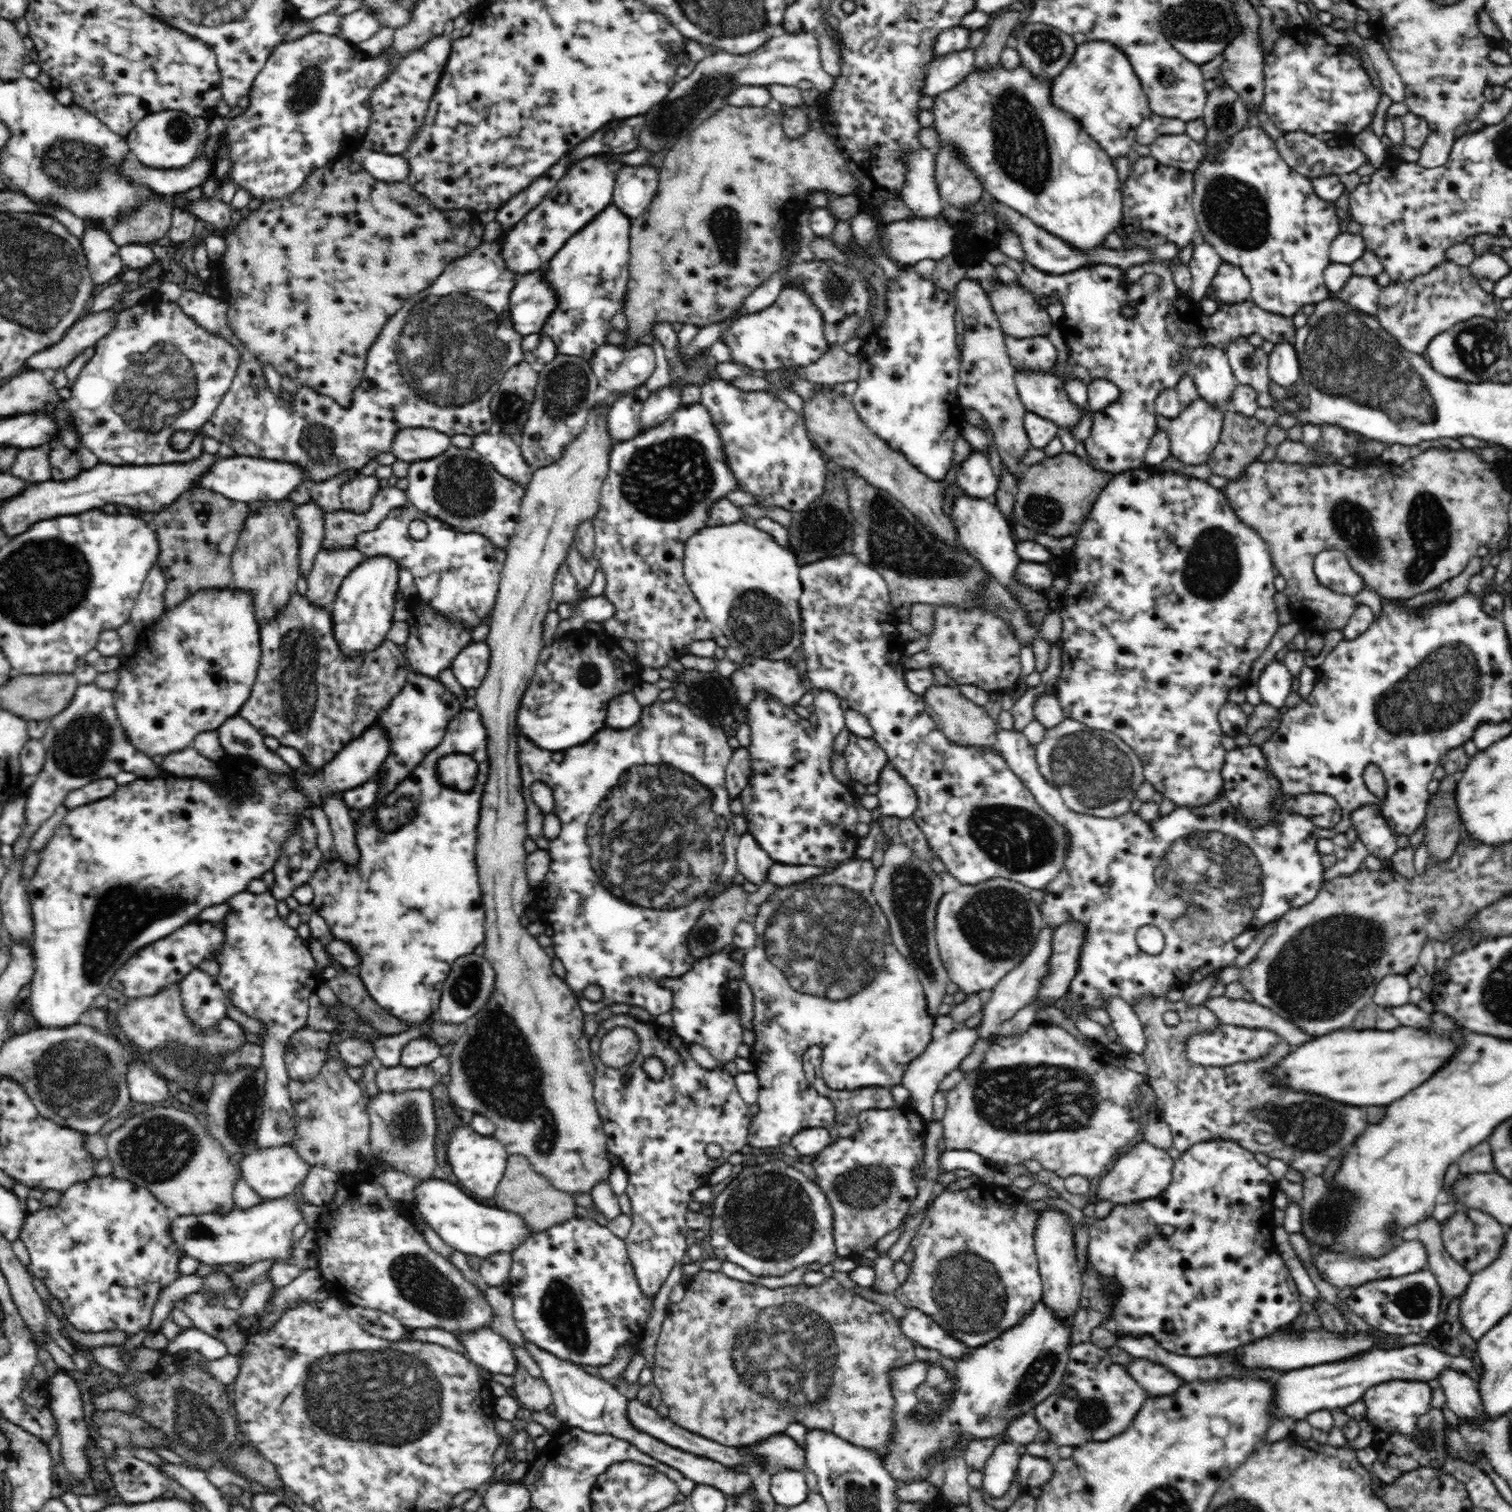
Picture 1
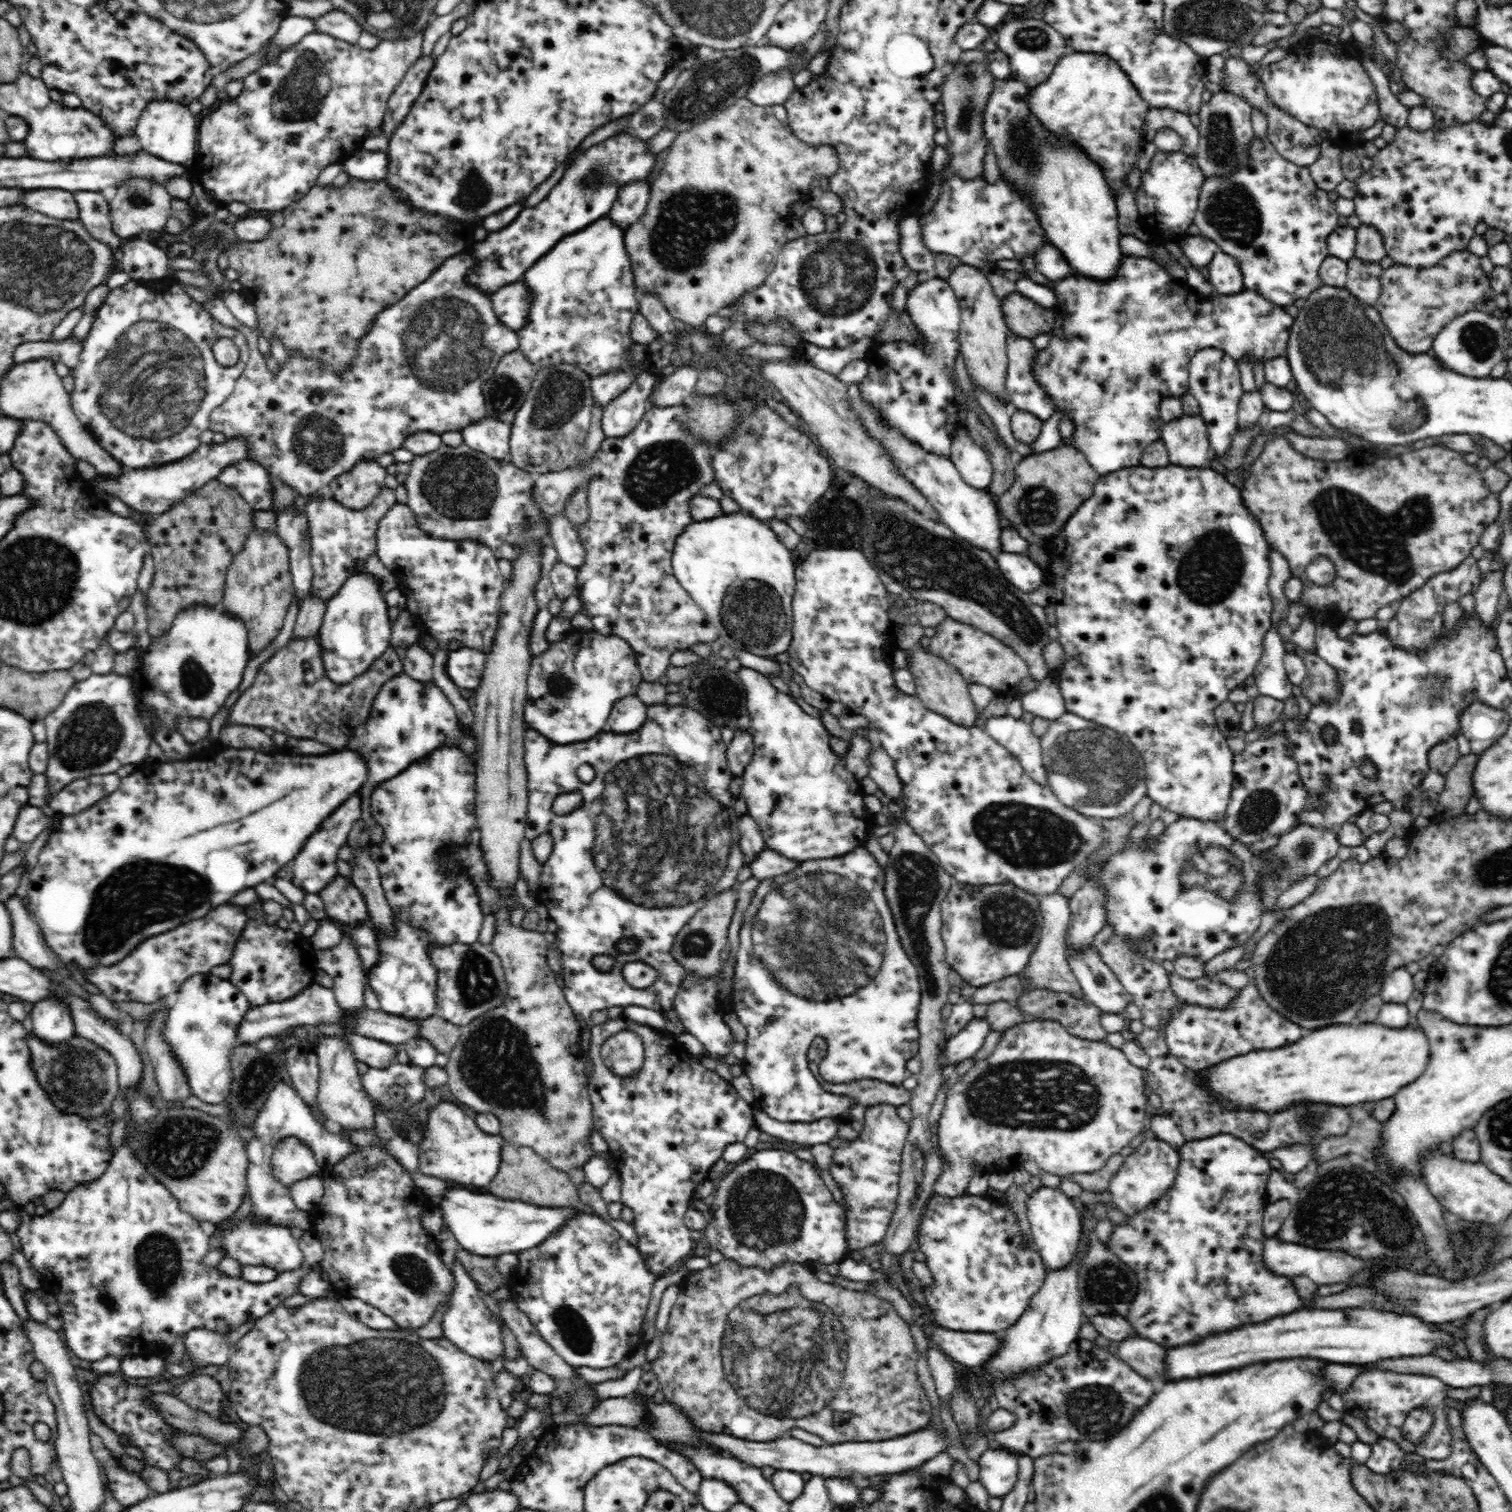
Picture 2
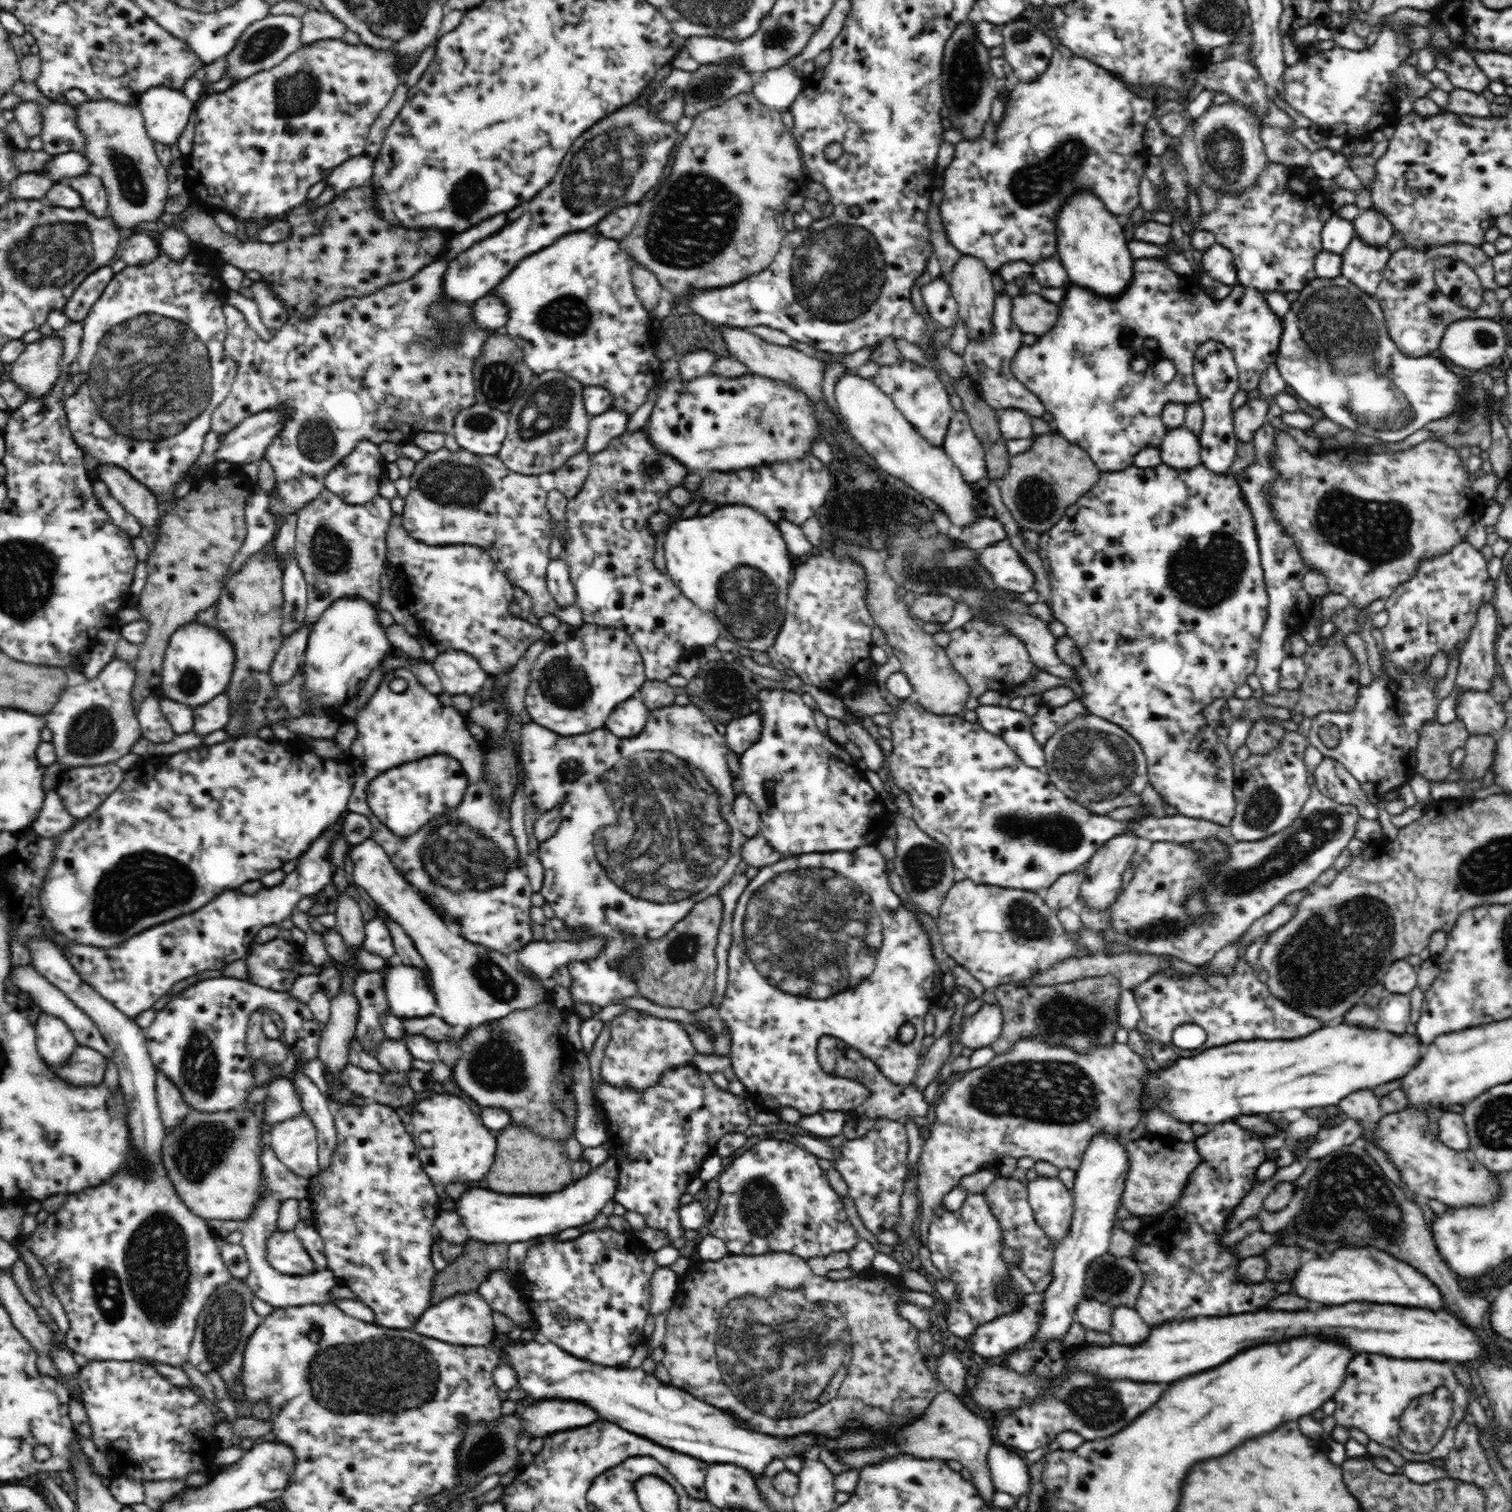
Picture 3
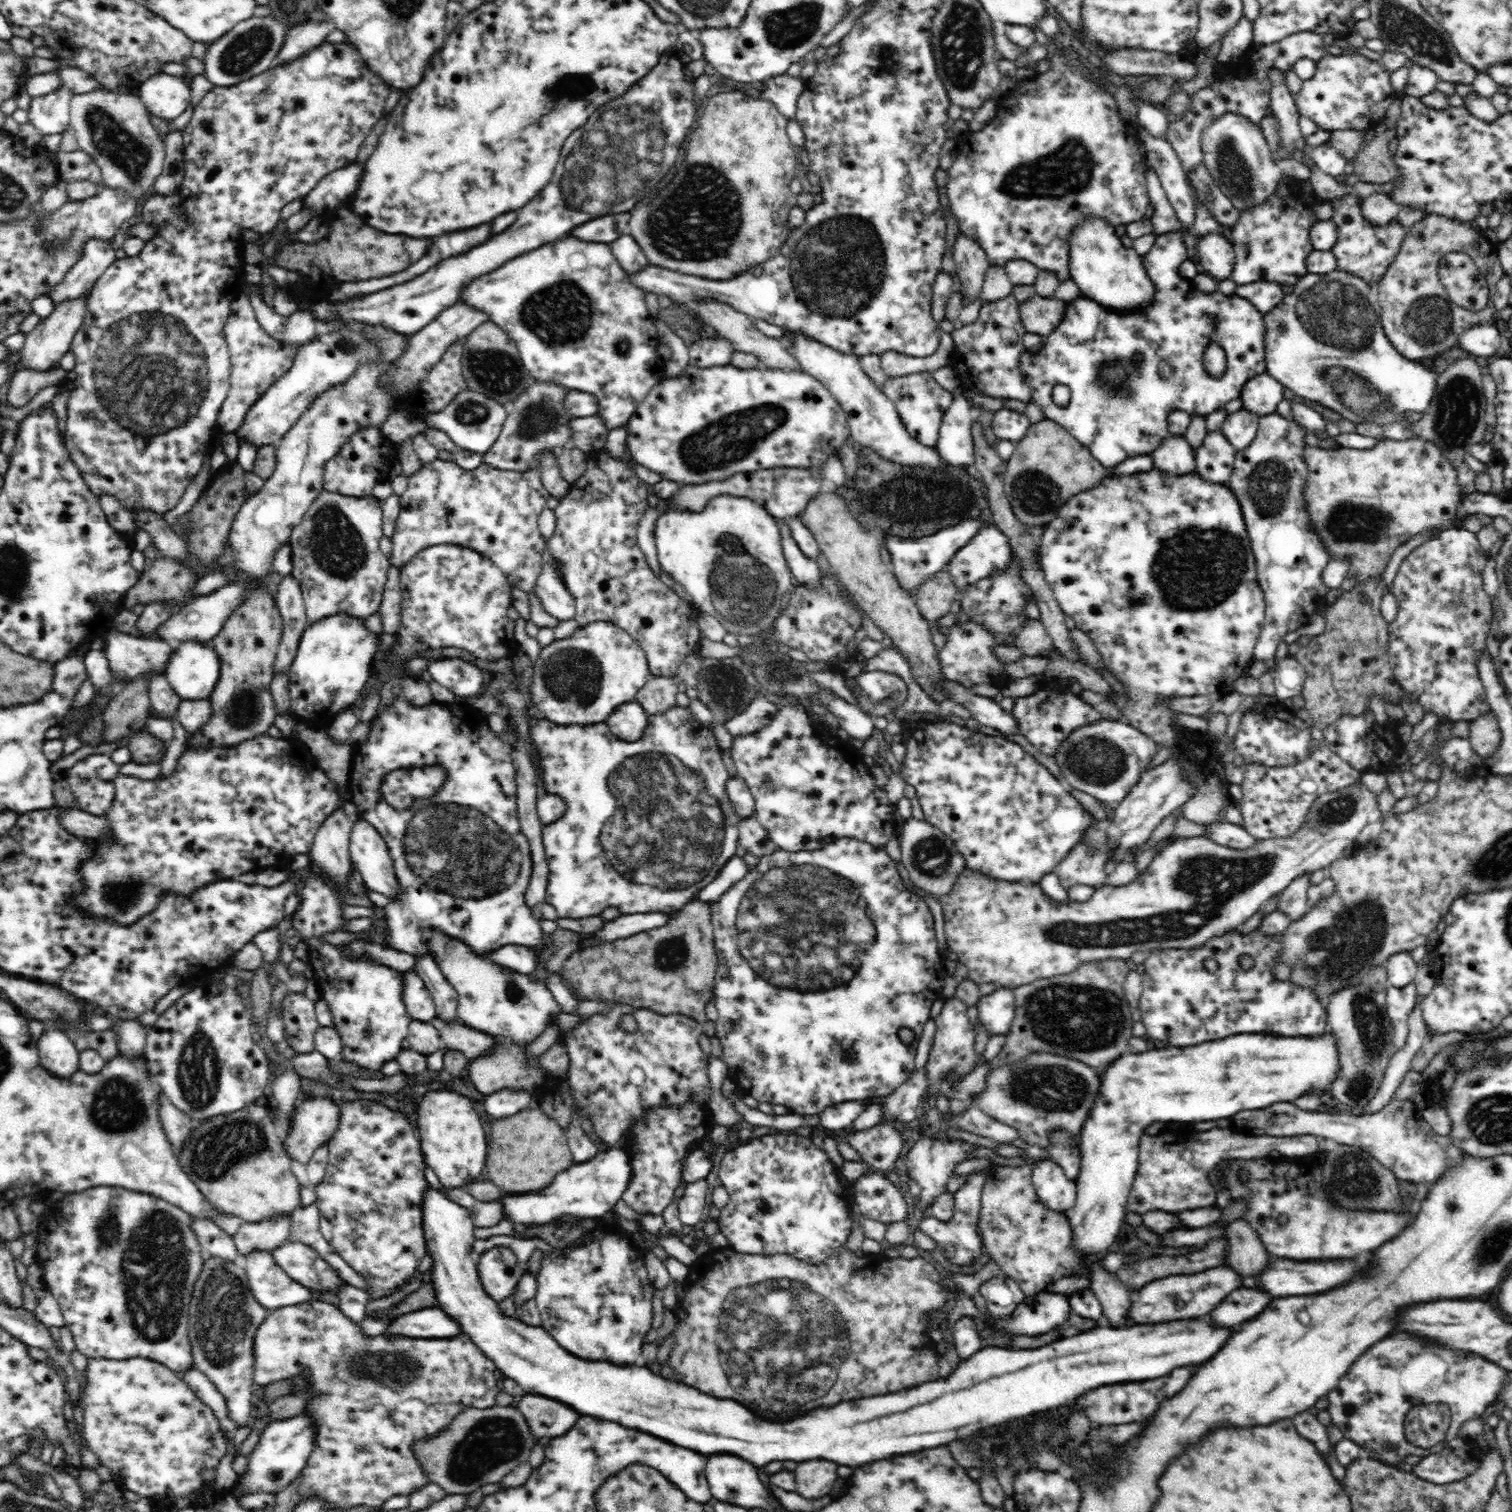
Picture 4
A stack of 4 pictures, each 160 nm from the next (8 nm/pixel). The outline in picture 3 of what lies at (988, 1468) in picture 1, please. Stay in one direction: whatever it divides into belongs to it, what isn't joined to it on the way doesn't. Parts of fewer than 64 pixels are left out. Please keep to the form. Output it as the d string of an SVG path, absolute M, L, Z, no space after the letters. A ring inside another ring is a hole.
M994 1443L990 1447L987 1463L998 1492L1007 1492L1015 1498L1029 1493L1032 1473L1026 1459L1022 1459L1017 1450Z

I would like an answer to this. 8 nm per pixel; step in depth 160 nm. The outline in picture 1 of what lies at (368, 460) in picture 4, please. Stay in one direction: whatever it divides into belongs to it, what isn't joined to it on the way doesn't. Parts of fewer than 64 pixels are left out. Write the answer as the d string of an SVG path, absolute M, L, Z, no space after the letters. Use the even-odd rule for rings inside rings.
M356 471L347 475L346 484L342 484L338 498L345 510L360 514L370 510L373 498L379 490L379 479L372 474L366 476Z

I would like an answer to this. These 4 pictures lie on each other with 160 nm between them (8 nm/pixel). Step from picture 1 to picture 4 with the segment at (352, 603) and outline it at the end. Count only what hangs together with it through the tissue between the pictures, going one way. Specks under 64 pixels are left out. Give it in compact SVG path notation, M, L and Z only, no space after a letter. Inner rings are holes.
M339 612L332 616L317 620L309 625L302 633L297 654L288 670L290 675L290 710L299 716L310 716L316 718L316 714L324 716L328 714L328 708L332 706L332 712L346 712L347 708L360 698L362 690L366 688L366 682L370 678L370 672L380 655L379 635L370 632L360 617L352 616L348 613Z

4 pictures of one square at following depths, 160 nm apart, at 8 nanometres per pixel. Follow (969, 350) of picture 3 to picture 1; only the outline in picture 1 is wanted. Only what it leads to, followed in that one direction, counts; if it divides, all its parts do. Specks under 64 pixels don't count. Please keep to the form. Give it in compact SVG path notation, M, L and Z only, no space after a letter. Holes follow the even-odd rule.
M1016 368L1015 386L1026 412L1032 411L1034 414L1051 420L1055 422L1058 427L1066 428L1068 432L1071 432L1072 428L1080 422L1084 410L1078 409L1078 406L1070 401L1065 390L1064 380L1054 375L1052 372Z

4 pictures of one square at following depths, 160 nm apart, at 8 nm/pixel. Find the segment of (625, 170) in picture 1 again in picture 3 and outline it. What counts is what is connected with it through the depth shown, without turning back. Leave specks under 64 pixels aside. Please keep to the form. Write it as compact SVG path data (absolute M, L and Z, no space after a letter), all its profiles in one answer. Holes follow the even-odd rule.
M638 203L627 204L615 208L598 224L595 224L595 227L604 237L608 236L608 238L622 242L625 236L634 228L638 218L640 218Z

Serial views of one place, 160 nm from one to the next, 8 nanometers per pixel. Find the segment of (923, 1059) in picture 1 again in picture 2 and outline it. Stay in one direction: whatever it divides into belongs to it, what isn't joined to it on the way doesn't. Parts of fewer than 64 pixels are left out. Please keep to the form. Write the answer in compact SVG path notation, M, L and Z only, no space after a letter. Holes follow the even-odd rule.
M972 1018L958 1034L946 1040L945 1048L939 1054L939 1066L944 1071L950 1064L957 1065L962 1060L973 1058L990 1031L986 1018Z

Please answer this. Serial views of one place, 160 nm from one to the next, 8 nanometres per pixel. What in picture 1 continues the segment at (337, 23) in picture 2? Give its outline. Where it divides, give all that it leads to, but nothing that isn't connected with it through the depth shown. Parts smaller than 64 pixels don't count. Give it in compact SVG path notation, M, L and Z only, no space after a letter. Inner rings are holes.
M364 6L359 10L342 16L340 21L342 21L344 40L348 40L351 44L357 44L372 38L383 27L382 23L378 21L378 17L368 7Z

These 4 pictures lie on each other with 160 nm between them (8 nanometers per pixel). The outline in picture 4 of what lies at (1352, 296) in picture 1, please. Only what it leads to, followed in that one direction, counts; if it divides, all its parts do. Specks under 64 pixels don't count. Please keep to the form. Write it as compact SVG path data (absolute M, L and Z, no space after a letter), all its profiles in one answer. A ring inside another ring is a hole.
M1346 195L1343 199L1334 199L1330 203L1335 208L1331 219L1338 229L1338 242L1332 246L1332 252L1336 255L1337 270L1349 271L1350 275L1376 286L1399 253L1408 228L1397 219L1390 220L1390 224L1386 226L1372 226L1362 214L1362 199L1358 196Z

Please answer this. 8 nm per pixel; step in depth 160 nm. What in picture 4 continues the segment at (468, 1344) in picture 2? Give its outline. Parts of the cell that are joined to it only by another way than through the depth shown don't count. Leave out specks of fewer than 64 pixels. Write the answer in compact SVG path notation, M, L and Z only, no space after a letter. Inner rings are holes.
M429 1307L418 1312L402 1314L386 1328L389 1336L404 1336L412 1339L452 1339L462 1333L454 1321L440 1307Z

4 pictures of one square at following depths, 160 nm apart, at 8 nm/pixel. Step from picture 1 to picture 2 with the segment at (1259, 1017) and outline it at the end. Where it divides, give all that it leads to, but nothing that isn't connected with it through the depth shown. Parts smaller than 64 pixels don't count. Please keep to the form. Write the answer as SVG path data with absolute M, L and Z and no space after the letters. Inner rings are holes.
M1175 971L1169 975L1169 983L1170 989L1180 1000L1206 1008L1226 1008L1238 996L1238 989L1218 980L1208 979L1205 975L1186 980Z

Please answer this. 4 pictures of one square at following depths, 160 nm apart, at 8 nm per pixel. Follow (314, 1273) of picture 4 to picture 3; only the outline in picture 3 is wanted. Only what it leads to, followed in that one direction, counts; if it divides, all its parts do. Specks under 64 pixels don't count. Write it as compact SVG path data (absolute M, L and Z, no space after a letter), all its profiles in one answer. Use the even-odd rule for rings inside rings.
M274 1231L266 1243L266 1260L277 1272L289 1276L308 1276L314 1271L314 1261L302 1246L298 1235L292 1231Z

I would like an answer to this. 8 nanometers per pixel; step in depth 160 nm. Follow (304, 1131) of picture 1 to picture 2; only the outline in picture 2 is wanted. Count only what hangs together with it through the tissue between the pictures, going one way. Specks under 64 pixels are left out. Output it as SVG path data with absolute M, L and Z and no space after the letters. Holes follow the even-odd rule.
M325 1036L316 1043L319 1062L319 1087L317 1103L319 1111L330 1120L334 1128L341 1130L364 1130L375 1128L374 1107L370 1095L362 1087L352 1049L343 1036Z

